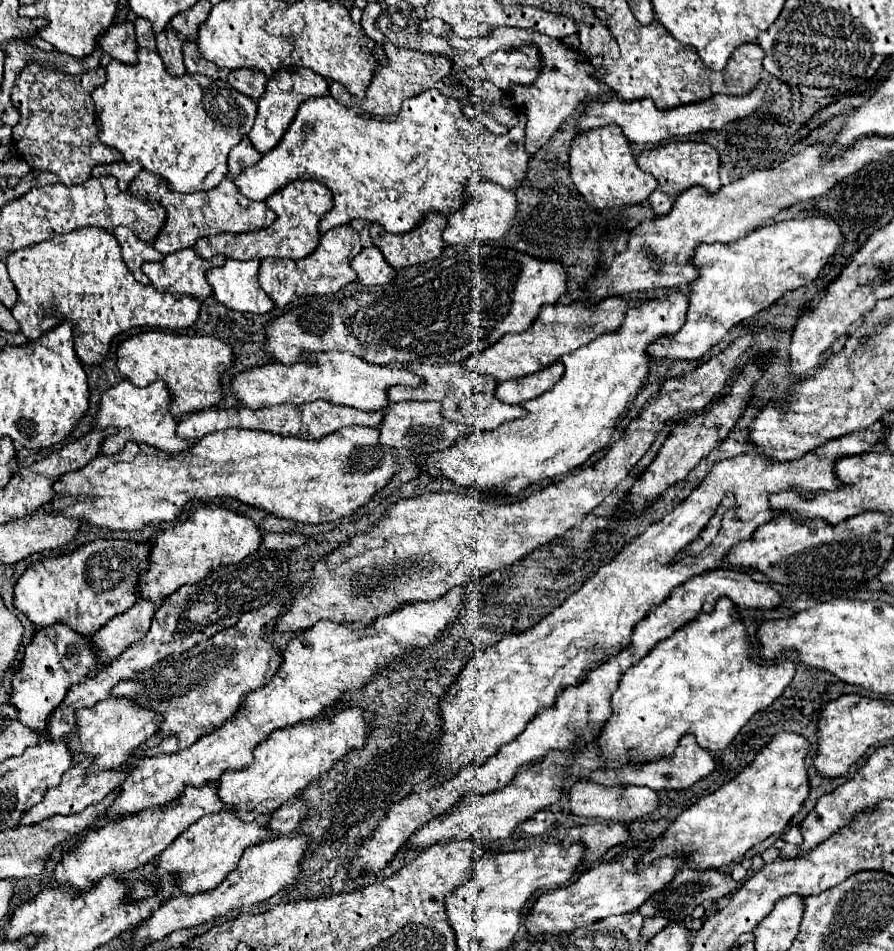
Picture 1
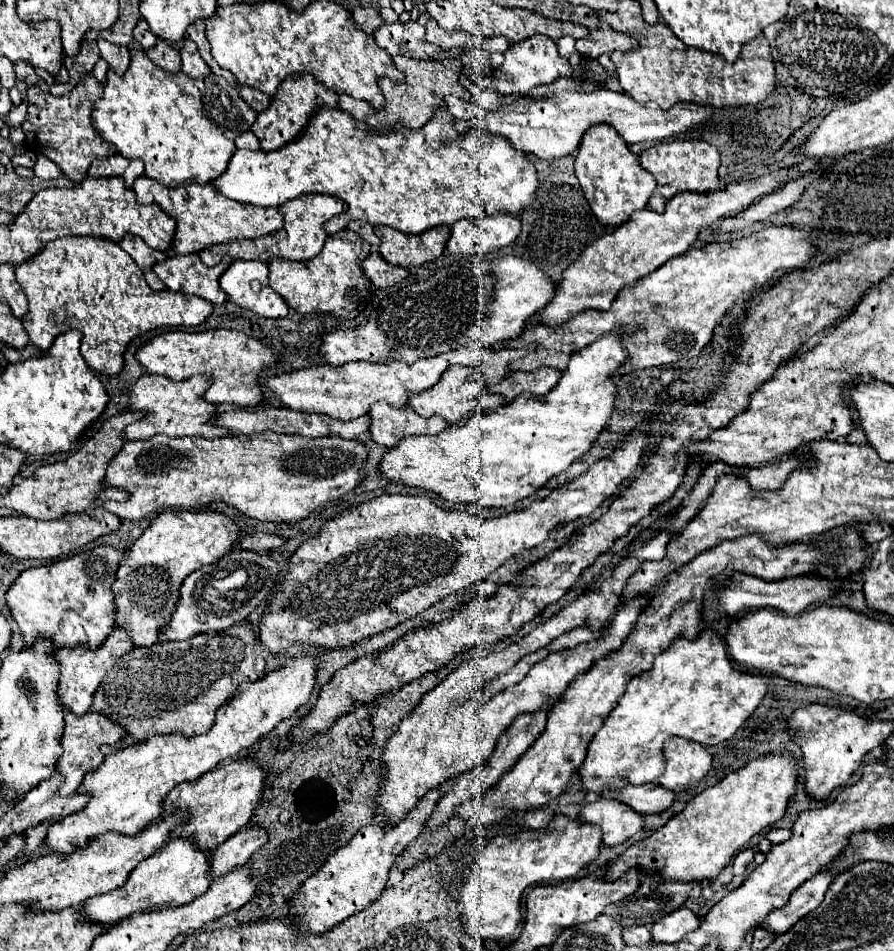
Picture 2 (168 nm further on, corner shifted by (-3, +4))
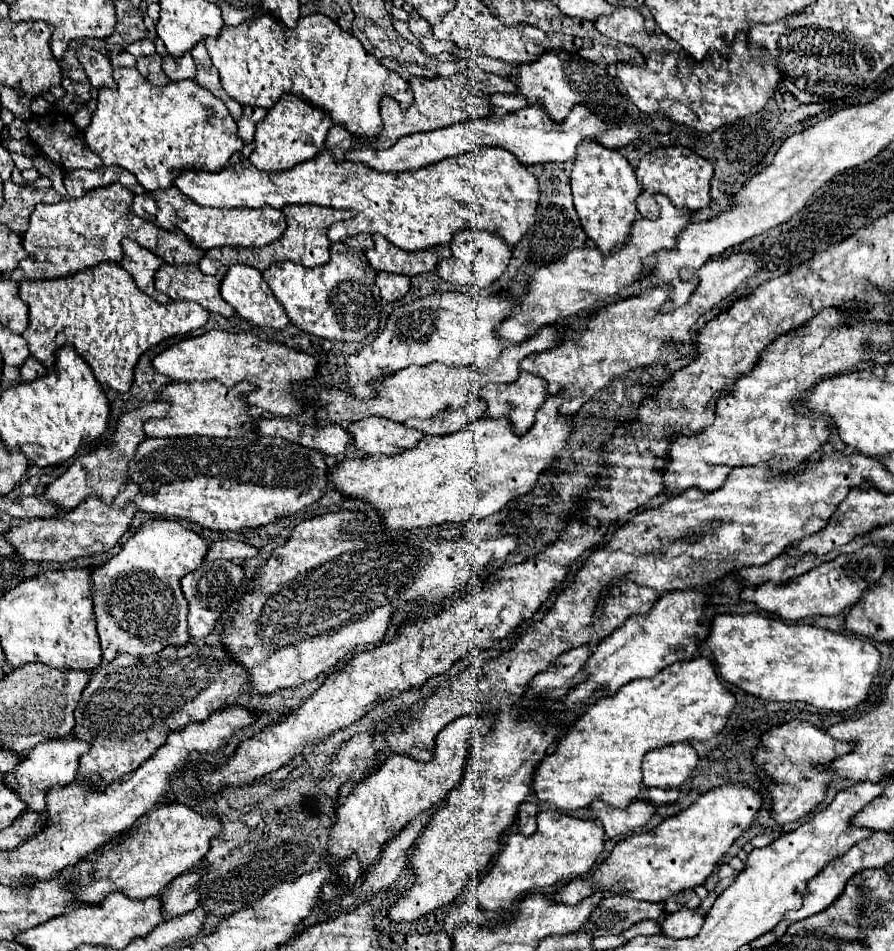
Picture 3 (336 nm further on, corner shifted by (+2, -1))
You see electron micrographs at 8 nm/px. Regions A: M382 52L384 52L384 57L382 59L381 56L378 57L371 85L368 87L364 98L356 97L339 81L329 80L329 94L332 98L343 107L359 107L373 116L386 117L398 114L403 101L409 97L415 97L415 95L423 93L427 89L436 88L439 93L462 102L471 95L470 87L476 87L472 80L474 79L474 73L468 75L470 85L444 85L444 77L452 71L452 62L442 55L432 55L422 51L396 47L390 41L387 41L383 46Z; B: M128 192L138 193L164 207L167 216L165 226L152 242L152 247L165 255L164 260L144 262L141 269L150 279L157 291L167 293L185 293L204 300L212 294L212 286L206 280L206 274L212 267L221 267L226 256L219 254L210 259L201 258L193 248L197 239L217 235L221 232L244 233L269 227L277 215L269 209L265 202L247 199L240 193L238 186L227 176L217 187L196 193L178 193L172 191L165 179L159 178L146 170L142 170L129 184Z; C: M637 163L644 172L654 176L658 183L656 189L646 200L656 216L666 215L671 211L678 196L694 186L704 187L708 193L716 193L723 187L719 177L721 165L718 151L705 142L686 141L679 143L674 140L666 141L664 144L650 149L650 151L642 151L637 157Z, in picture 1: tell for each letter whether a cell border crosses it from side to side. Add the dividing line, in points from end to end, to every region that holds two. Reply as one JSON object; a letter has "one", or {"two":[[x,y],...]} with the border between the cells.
{"A":"one","B":{"two":[[192,247],[184,247],[165,255]]},"C":"one"}

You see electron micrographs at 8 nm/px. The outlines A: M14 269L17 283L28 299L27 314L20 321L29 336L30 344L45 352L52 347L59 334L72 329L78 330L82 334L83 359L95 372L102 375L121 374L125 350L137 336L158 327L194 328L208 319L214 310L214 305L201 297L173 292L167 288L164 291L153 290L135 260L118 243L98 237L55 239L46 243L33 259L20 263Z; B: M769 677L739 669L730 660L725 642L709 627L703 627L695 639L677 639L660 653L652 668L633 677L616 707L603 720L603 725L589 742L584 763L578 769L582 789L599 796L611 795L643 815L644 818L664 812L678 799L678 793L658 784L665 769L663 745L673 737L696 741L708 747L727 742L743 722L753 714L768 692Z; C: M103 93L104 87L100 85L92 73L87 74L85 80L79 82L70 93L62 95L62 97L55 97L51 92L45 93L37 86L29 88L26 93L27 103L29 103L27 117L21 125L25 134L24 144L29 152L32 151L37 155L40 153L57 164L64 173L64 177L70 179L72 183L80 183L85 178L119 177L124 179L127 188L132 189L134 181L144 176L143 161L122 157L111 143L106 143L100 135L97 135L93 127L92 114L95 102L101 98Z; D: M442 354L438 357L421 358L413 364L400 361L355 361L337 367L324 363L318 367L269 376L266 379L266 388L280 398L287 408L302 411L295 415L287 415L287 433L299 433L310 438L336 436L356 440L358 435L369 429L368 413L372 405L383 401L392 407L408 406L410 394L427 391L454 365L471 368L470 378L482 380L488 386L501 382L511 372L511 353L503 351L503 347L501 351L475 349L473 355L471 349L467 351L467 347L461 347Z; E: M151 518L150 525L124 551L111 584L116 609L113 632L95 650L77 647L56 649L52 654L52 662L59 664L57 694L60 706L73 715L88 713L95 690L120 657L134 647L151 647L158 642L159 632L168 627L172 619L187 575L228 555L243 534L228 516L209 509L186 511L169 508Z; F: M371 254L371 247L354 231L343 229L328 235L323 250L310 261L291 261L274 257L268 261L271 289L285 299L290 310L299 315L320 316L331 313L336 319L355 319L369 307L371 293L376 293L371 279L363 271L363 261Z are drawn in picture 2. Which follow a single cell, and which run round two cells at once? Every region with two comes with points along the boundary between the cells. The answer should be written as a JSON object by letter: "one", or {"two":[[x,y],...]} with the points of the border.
{"A":"one","B":{"two":[[657,783],[626,784],[610,794]]},"C":{"two":[[117,154],[96,158],[88,166],[85,174],[86,177]]},"D":{"two":[[302,412],[326,414],[339,420],[349,420],[363,414],[367,415]]},"E":{"two":[[114,626],[122,628],[134,646]]},"F":"one"}

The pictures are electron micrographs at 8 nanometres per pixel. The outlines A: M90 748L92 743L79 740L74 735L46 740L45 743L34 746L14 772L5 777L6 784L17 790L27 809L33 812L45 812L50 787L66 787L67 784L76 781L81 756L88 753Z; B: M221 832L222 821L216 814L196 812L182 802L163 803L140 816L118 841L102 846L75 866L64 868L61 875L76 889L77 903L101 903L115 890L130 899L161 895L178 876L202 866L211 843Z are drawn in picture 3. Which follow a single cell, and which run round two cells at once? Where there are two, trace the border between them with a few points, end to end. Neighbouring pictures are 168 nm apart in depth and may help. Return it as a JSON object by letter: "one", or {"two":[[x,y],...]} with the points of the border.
{"A":"one","B":"one"}

